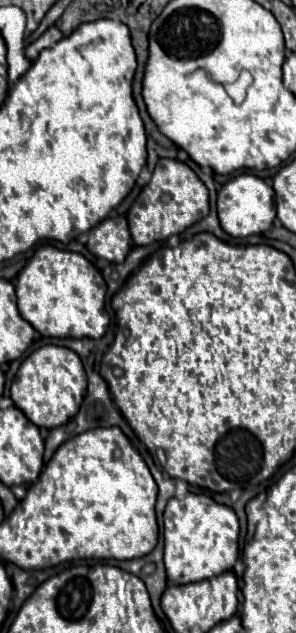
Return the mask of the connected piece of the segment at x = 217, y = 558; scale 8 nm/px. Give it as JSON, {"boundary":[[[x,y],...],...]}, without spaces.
{"boundary":[[[189,492],[185,498],[171,498],[163,512],[165,526],[165,568],[169,584],[199,582],[227,572],[239,554],[239,520],[233,508],[215,502],[205,494]]]}

